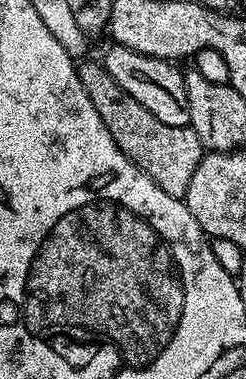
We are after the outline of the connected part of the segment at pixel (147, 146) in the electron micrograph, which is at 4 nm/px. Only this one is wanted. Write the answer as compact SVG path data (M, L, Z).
M100 60L80 62L77 65L79 83L83 83L83 91L87 91L87 99L95 106L95 111L99 111L99 119L111 131L111 139L139 167L148 175L153 182L167 195L184 198L187 187L191 183L191 175L195 175L195 167L199 167L203 150L199 135L188 125L183 127L171 127L171 123L159 123L143 103L135 103L115 79L106 71L104 64Z

